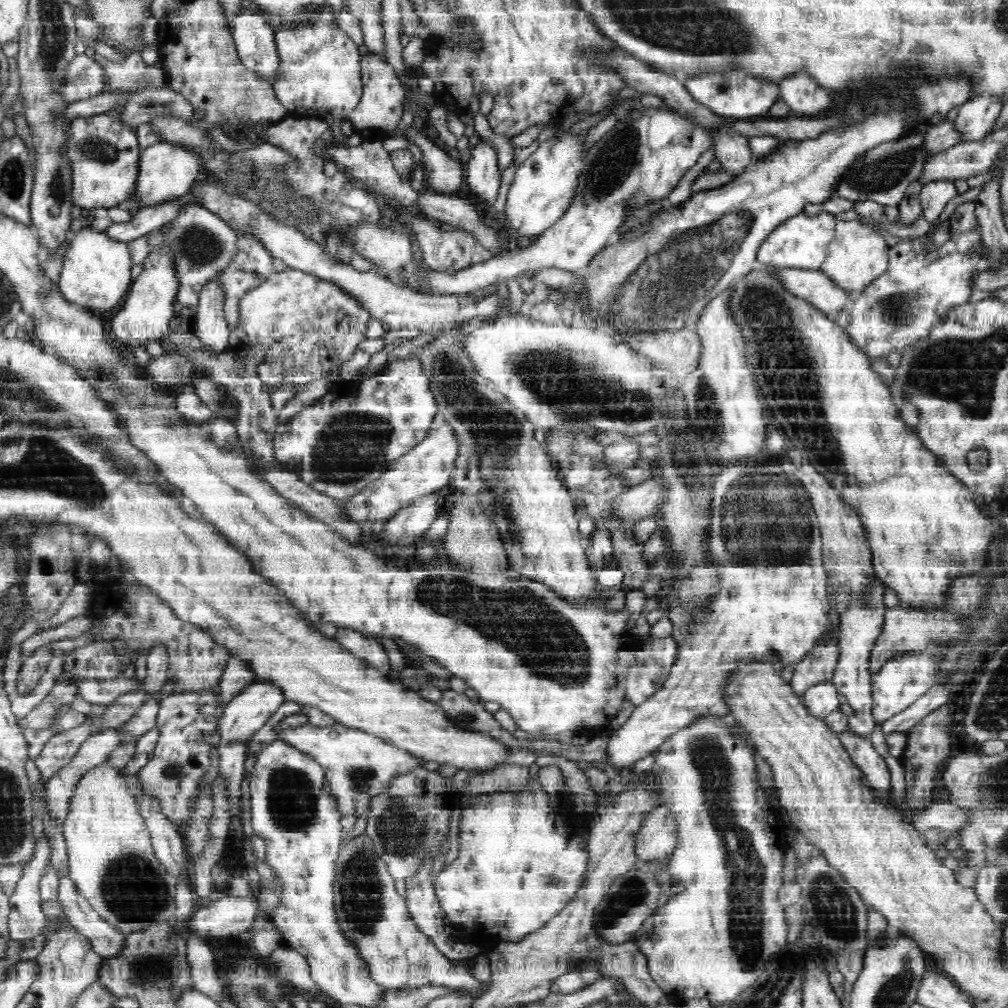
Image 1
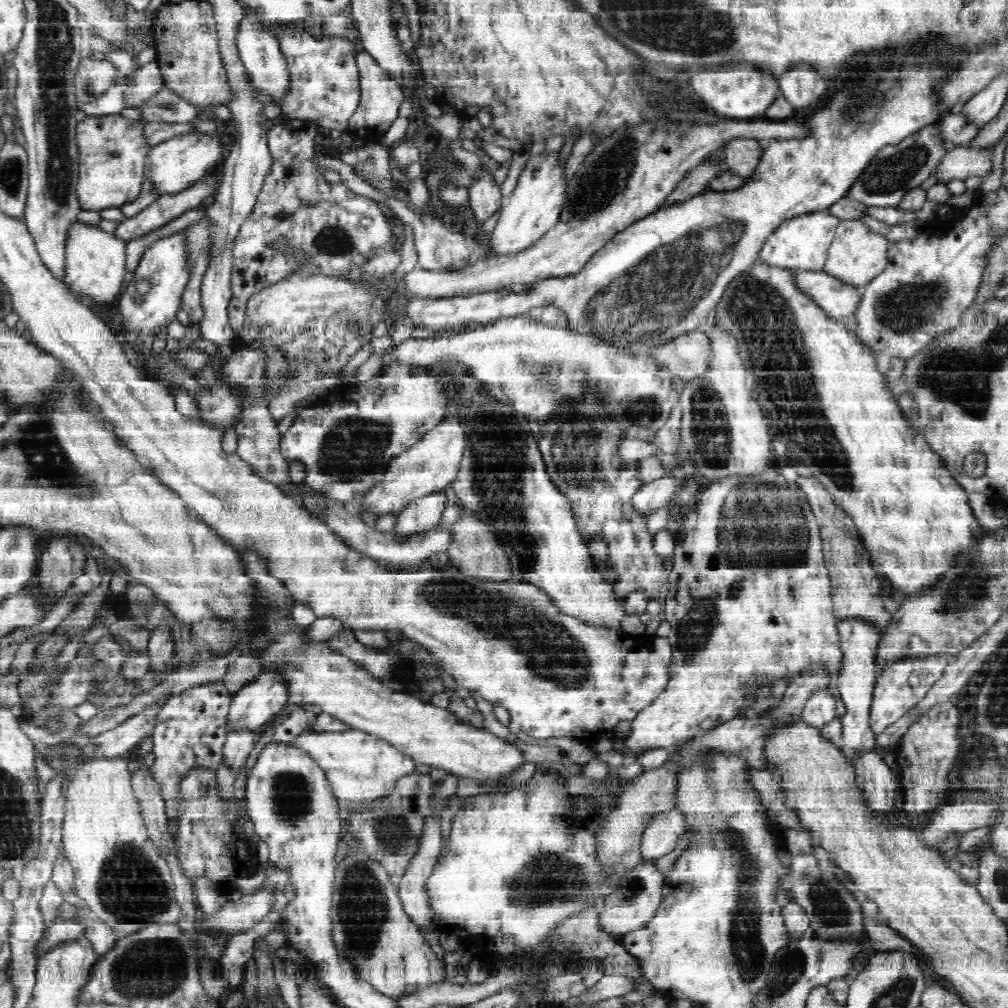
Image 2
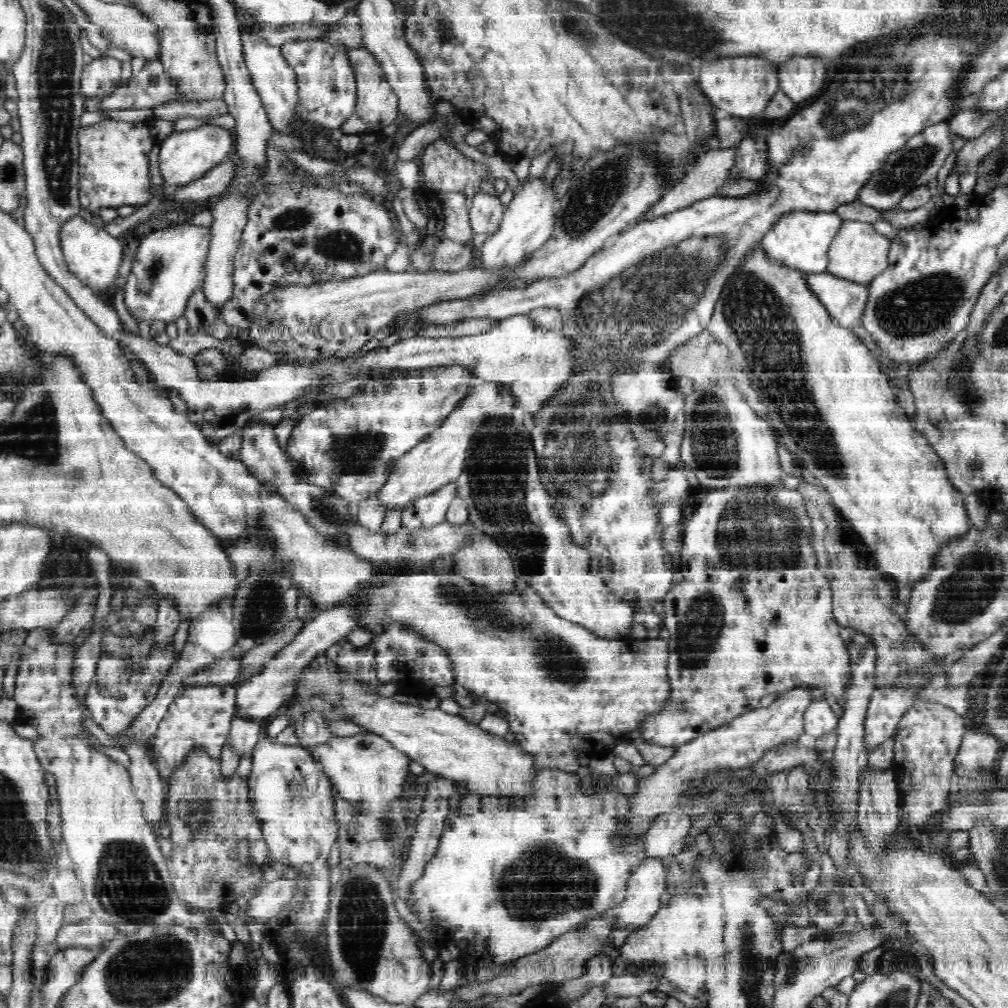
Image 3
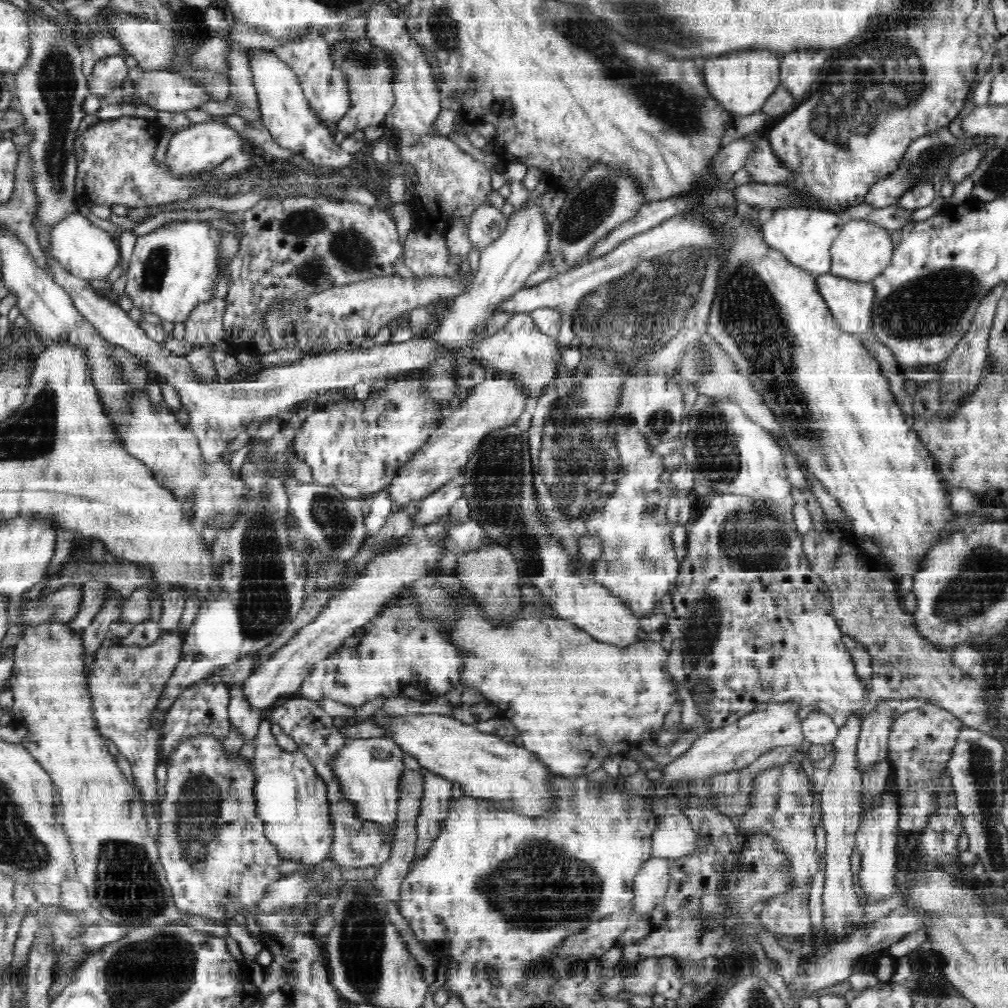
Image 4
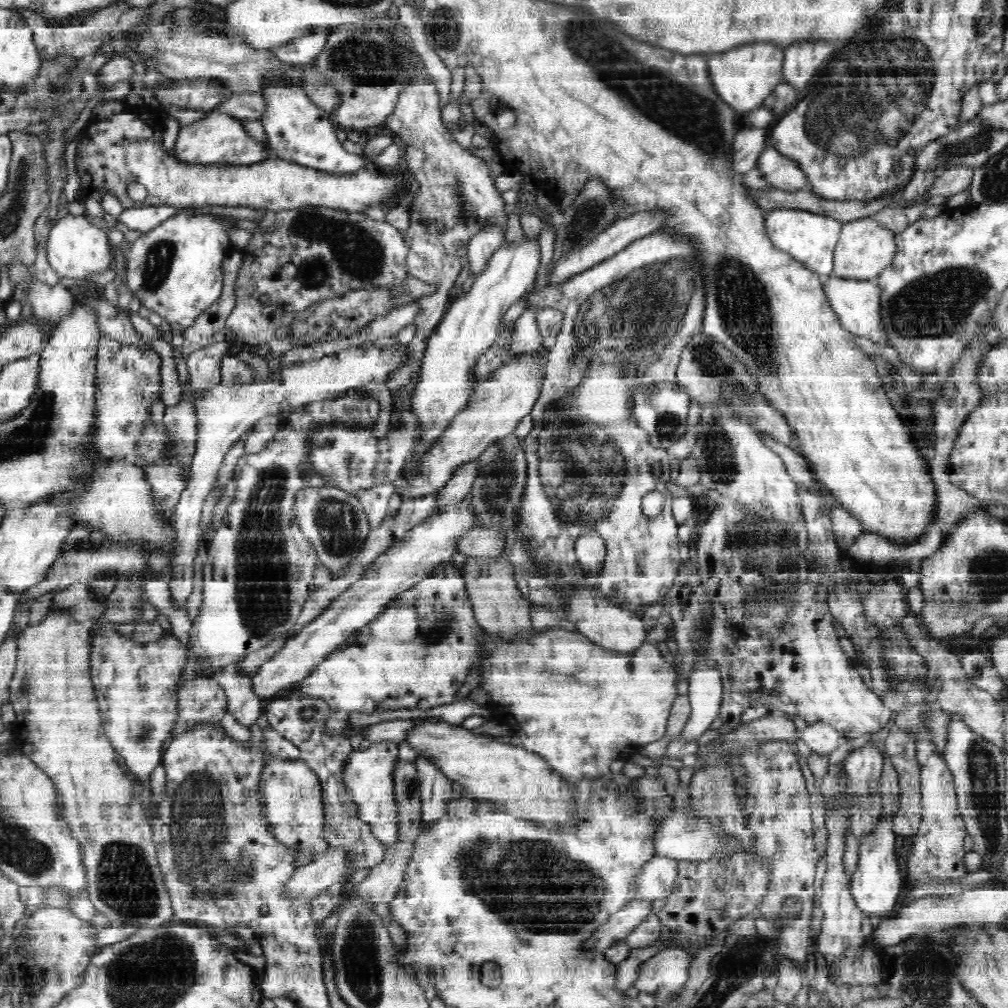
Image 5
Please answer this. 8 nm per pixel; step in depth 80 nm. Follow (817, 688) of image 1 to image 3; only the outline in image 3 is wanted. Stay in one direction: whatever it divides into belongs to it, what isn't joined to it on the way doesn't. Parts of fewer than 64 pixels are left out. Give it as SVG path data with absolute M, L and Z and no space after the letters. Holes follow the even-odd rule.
M825 700L814 701L808 706L803 716L803 728L809 738L815 740L837 730L839 719L834 715L832 705Z

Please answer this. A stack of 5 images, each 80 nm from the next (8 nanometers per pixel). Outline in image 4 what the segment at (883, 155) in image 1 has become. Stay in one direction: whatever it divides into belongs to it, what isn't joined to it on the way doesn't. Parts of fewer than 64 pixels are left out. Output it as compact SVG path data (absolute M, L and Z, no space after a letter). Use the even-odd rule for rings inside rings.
M941 129L929 133L927 136L914 140L914 142L908 146L908 150L902 154L902 160L900 160L898 169L894 170L892 174L888 174L886 178L878 180L878 182L876 182L877 184L872 186L872 189L867 193L865 204L874 208L897 205L898 200L900 200L910 188L914 188L914 186L920 184L919 182L922 182L924 179L932 181L934 174L936 174L938 170L948 168L949 164L952 164L952 161L957 156L960 156L964 150L981 146L981 148L990 151L994 150L1000 143L1001 140L997 137L989 137L986 135L978 136L964 133L963 138L958 138L954 136L954 134L951 134L949 129Z

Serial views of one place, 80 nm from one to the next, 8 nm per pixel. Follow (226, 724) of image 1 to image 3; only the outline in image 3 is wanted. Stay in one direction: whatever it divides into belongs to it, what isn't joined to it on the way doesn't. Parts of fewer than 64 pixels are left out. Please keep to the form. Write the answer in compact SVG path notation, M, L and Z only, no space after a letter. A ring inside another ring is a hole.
M336 607L330 611L319 612L315 618L305 623L300 632L280 651L262 671L252 678L243 680L236 687L235 714L246 720L264 720L284 708L286 702L293 702L294 686L298 684L298 676L303 672L306 664L319 653L326 652L330 646L338 644L354 628L360 626L358 611L348 607Z

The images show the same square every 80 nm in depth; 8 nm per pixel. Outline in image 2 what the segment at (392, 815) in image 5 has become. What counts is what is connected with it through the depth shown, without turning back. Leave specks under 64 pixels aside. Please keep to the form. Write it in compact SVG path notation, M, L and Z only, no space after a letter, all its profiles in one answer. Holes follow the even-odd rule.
M350 729L346 732L316 732L314 730L304 731L294 738L294 746L307 752L325 772L326 778L330 783L330 788L335 798L340 802L338 808L342 826L340 835L343 837L348 830L352 830L354 819L342 816L342 798L352 796L364 796L364 808L369 808L382 796L388 796L394 786L402 776L415 772L416 762L411 756L400 752L394 745L378 738L363 730ZM350 784L368 784L368 786L350 786Z

